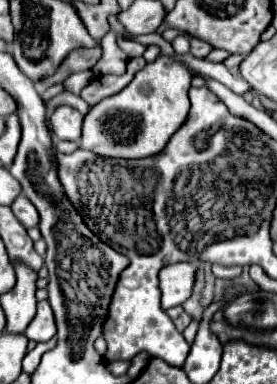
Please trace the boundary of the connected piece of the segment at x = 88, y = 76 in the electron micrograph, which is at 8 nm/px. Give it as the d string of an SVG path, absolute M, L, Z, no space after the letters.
M87 71L87 73L77 73L77 75L71 75L63 85L65 85L67 91L79 95L79 91L81 91L91 79L93 79L93 73L91 73L91 71Z

